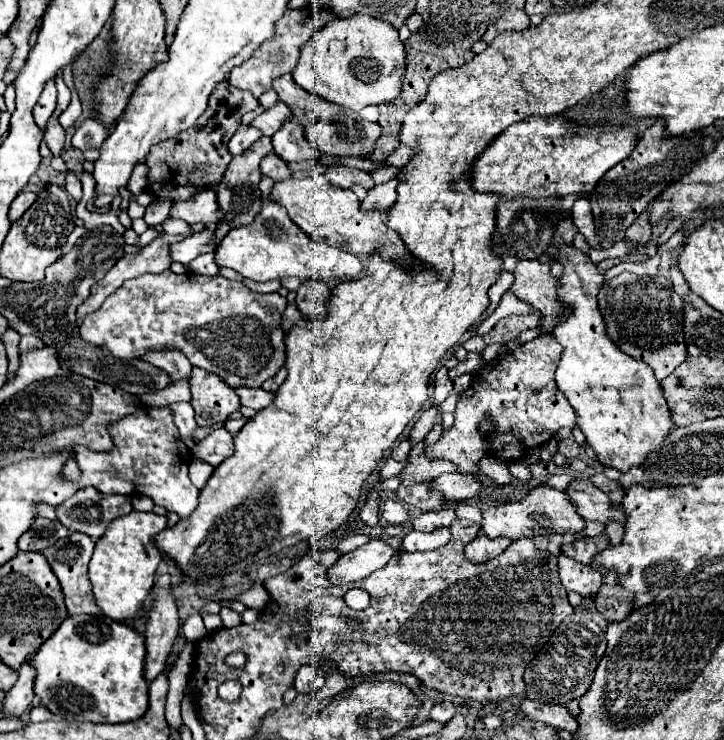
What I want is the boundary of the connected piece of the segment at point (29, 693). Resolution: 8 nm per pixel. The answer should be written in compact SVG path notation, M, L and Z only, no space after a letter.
M26 662L22 668L20 668L20 676L16 680L16 684L4 692L4 700L2 700L2 706L4 706L4 714L8 718L20 718L24 714L24 710L32 704L34 700L34 674L36 670Z

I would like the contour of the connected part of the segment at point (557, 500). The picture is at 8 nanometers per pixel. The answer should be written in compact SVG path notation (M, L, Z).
M538 486L518 502L502 504L498 508L490 506L484 512L484 520L482 520L482 530L486 536L490 538L508 536L512 540L518 540L524 536L546 536L546 534L566 534L566 532L584 534L584 528L586 528L586 522L576 512L576 506L572 504L570 496L550 486Z

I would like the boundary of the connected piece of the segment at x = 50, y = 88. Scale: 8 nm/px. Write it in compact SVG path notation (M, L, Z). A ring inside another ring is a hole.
M48 82L40 100L38 100L38 104L36 104L36 108L34 108L34 118L42 128L46 126L54 108L56 108L56 86L54 86L54 82Z

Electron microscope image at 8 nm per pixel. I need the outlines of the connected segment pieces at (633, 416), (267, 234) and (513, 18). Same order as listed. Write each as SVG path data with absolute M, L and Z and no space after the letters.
M560 236L552 238L552 246L548 246L546 254L554 262L564 264L564 272L558 280L558 300L564 308L570 308L568 314L558 318L558 324L550 332L564 348L556 370L556 384L576 410L576 422L600 462L628 472L632 466L640 466L672 428L662 388L648 364L620 352L608 338L598 308L598 292L604 286L604 274L590 262L588 254L566 244Z
M262 176L259 188L262 192L262 208L252 224L232 228L218 244L214 262L224 268L232 268L244 278L250 278L254 282L268 282L268 280L282 280L288 276L296 276L300 280L322 280L326 284L330 282L342 282L342 280L354 280L358 278L362 264L356 256L350 252L344 252L338 246L328 246L312 240L302 228L298 228L288 216L286 210L270 201L270 193L275 182Z
M512 8L512 10L506 10L492 26L488 26L488 30L484 32L482 40L486 44L490 44L500 32L506 32L506 30L512 30L512 32L522 32L530 26L530 20L528 20L528 14L524 10L518 10L518 8Z

